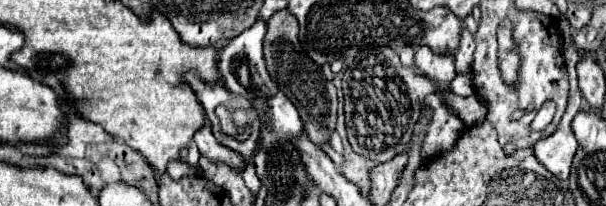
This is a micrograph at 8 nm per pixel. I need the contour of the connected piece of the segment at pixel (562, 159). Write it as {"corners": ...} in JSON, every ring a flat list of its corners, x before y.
{"corners":[[568,47,568,51,564,53,564,63,568,69,568,77,570,77,570,99,568,99,568,107,564,111,564,117,558,125,558,129,538,141,534,145,534,153,538,155,538,161,558,179,566,181,570,175,570,165,572,165,572,157,578,149,576,137,572,133,572,119,574,115,580,111,580,103,582,103,582,93,578,87,578,79,576,79,576,63,580,59,580,53,574,47]]}

